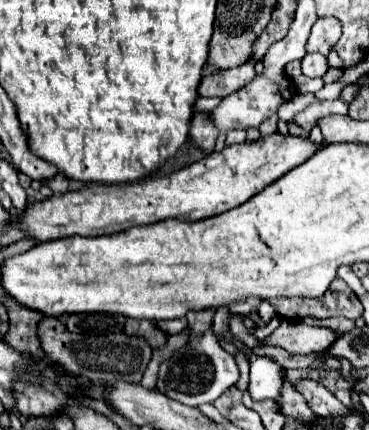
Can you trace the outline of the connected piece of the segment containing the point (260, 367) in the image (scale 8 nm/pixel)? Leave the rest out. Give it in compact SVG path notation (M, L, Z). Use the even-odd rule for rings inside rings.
M252 349L250 353L250 395L254 401L276 399L282 387L282 367L266 357L256 357Z

